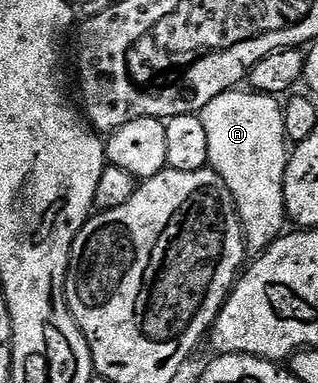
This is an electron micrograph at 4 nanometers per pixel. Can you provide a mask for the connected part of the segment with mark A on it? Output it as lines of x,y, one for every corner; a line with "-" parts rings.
232,90
213,98
213,102
203,108
201,119
205,138
209,138
208,165
229,186
243,223
243,237
247,239
248,249
258,254
284,235
283,224
288,223
283,179
289,159
289,141
283,125
283,104
274,96
260,96
250,90

